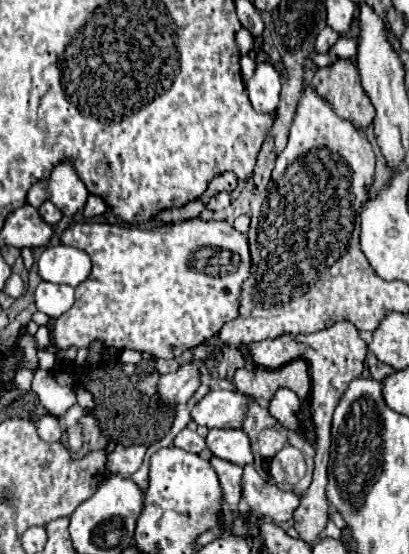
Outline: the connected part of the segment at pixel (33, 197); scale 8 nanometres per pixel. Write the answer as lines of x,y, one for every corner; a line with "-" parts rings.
38,180
36,184
32,184
32,188
28,190
28,204
32,204
34,208
40,208
40,204
44,200
48,200
48,180

